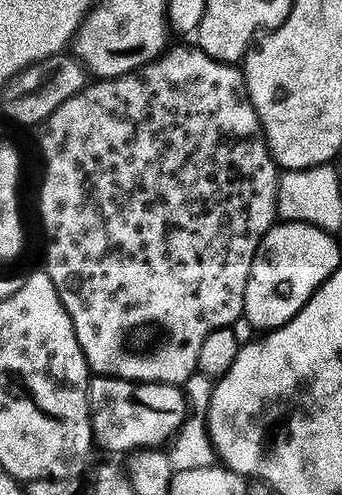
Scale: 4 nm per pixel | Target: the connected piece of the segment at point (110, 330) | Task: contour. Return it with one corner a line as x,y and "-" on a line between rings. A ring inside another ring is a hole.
174,46
172,50
161,56
156,63
139,69
130,75
118,79
102,79
88,84
85,91
70,100
64,101
59,109
51,113
43,124
45,132
41,135
41,151
45,154
45,180
41,183
41,223
45,226
45,235
49,238
49,252
45,255
44,266
51,281
55,281
55,289
71,317
75,327
75,337
89,362
89,370
94,376
116,376
131,383
165,383
185,385
192,375
198,374
199,351
203,343
213,331
232,328
235,340
242,347
254,342
257,331
249,321
244,319
245,298
247,297
247,281
251,277
251,265
257,256
263,237
272,227
276,227
279,216
276,210
259,209
257,195
266,195
269,201
276,200
277,187
281,183
281,175
272,153
269,152
264,130
256,115
255,105
249,96
244,70
232,63
220,63
200,49
-
237,195
245,198
244,207
237,204
-
244,209
253,219
257,211
257,227
253,229
231,229
231,253
227,259
199,259
199,265
189,265
189,219
197,219
197,211
225,211
225,219
241,219
-
77,263
89,263
89,275
77,268

